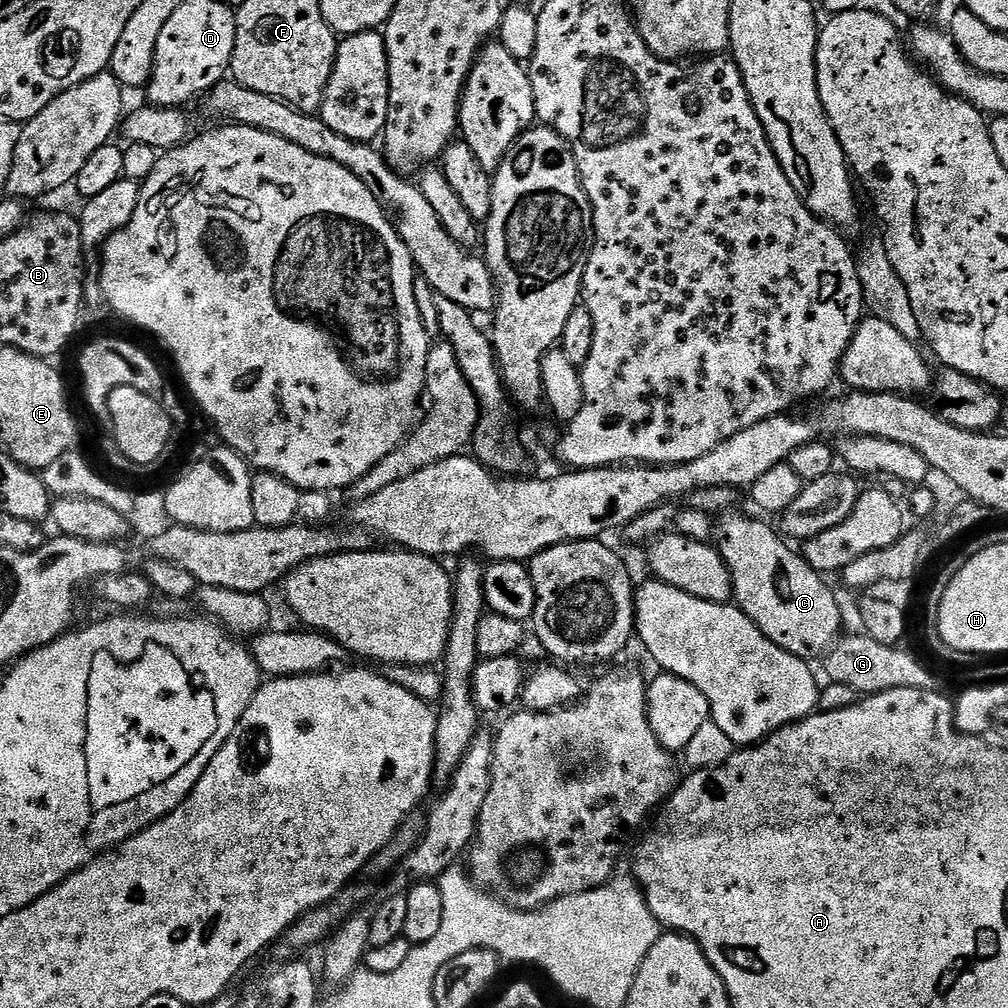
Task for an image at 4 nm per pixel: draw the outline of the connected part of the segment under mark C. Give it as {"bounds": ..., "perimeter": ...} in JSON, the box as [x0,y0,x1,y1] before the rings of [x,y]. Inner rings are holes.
{"bounds":[712,510,842,657],"perimeter":[[[736,510],[721,515],[715,521],[712,540],[732,575],[732,594],[735,607],[739,611],[745,612],[764,631],[765,641],[771,642],[779,651],[789,657],[823,657],[828,649],[836,643],[842,632],[840,629],[840,604],[836,601],[835,594],[828,589],[828,584],[824,581],[827,579],[821,573],[815,572],[797,549],[795,552],[794,549],[788,548],[789,541],[777,529],[776,532],[770,525],[763,524],[760,520],[739,516]]]}

